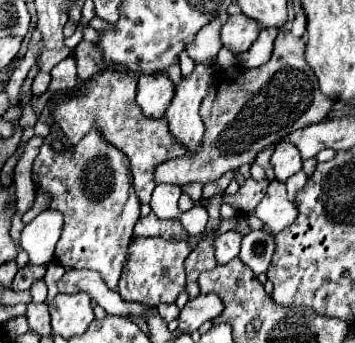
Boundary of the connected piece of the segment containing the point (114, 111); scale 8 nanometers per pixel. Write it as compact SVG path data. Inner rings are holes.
M101 71L95 77L91 77L85 85L77 89L77 95L73 95L69 101L59 103L51 119L61 127L69 143L81 141L85 133L97 125L103 133L103 137L113 143L117 149L121 149L129 161L131 161L131 173L133 173L133 183L135 183L135 193L141 199L141 203L149 203L151 193L155 189L155 169L157 165L175 159L179 155L185 155L185 147L177 143L177 139L169 133L163 119L147 117L141 107L135 101L135 87L137 87L137 75L135 73L123 73L123 71Z

